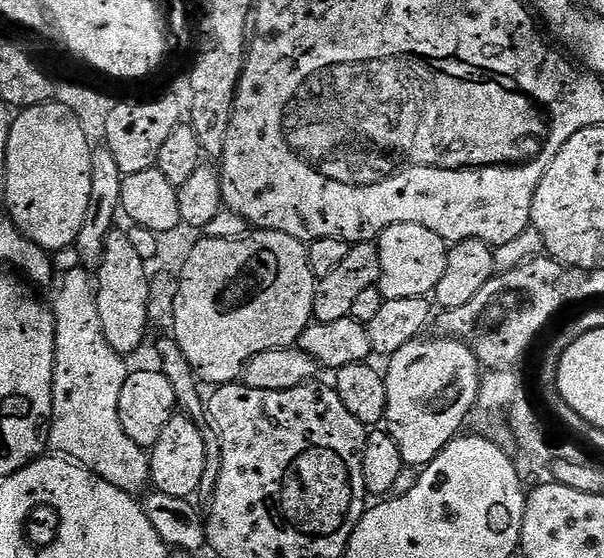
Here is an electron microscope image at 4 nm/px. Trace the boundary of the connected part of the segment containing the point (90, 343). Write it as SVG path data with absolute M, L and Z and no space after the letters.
M82 268L59 271L51 281L52 302L50 309L54 318L56 342L54 343L53 410L48 422L46 442L49 449L64 455L98 477L111 482L112 486L131 494L143 491L150 481L150 460L145 449L136 446L132 438L120 426L119 396L130 370L127 361L112 350L101 329L97 293L90 275Z

